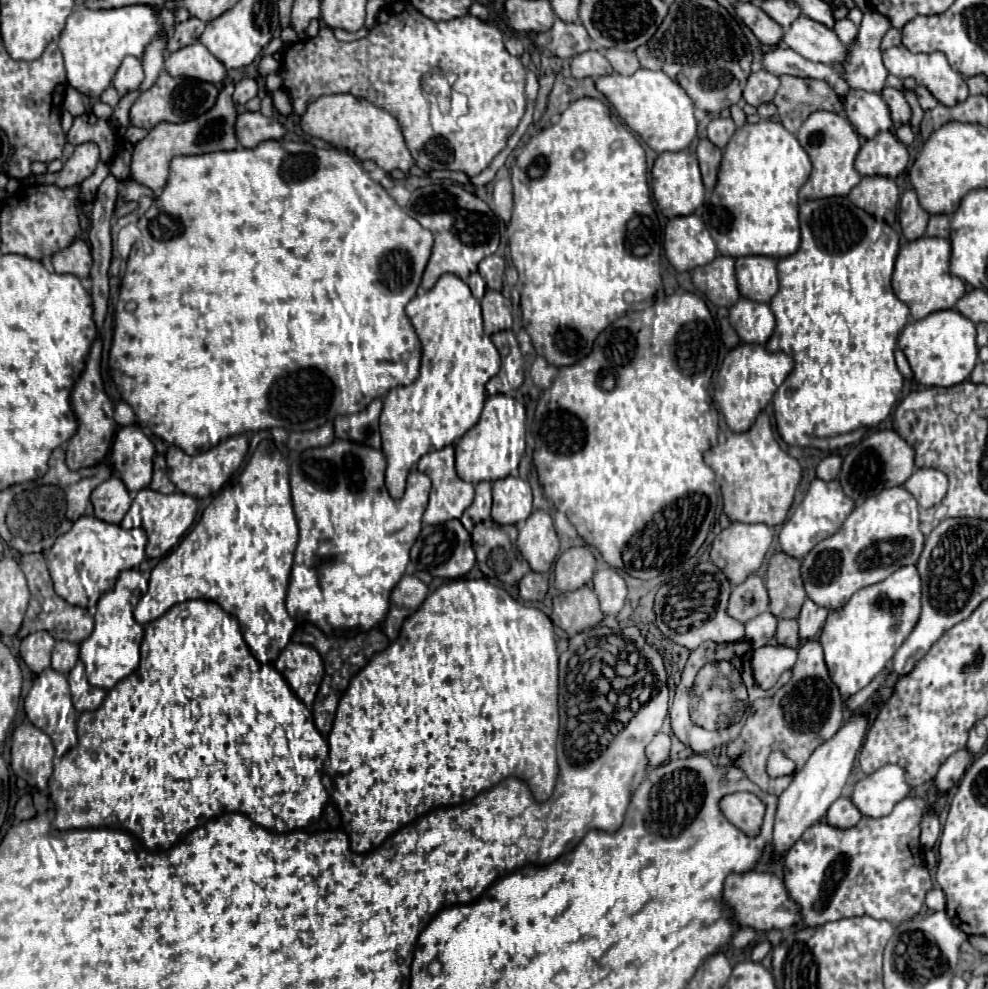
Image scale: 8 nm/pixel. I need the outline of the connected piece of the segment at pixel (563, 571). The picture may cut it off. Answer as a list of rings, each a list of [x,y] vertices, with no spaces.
[[[572,547],[564,551],[554,569],[554,585],[558,591],[574,591],[588,585],[596,571],[596,559],[588,547]]]

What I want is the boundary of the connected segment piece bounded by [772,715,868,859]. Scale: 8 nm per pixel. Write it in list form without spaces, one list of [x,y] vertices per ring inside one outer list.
[[[856,715],[852,717],[840,731],[826,743],[822,743],[808,763],[798,771],[788,785],[788,789],[778,797],[778,811],[776,811],[776,823],[774,823],[774,839],[772,839],[772,855],[778,859],[782,853],[790,851],[794,843],[802,837],[802,833],[814,825],[818,825],[828,807],[842,797],[842,789],[850,777],[856,753],[864,741],[868,729],[868,717]]]

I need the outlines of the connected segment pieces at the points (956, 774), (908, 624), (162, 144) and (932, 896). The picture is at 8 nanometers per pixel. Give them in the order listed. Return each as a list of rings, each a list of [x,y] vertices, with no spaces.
[[[960,749],[958,753],[948,757],[948,761],[940,767],[940,771],[938,771],[936,779],[934,779],[938,795],[948,793],[954,787],[954,783],[958,783],[964,777],[970,761],[972,761],[972,757],[970,757],[970,753],[966,749]]]
[[[904,565],[886,581],[860,589],[842,607],[840,613],[830,613],[820,635],[824,659],[830,679],[840,689],[842,697],[850,697],[864,689],[890,663],[900,645],[908,639],[920,619],[920,575],[916,565]]]
[[[226,83],[220,89],[214,107],[196,119],[184,121],[184,123],[158,123],[154,129],[150,129],[146,139],[142,139],[134,147],[132,165],[130,165],[132,179],[140,185],[150,187],[152,191],[160,191],[168,181],[168,165],[172,157],[236,149],[238,147],[238,137],[236,137],[238,109],[236,109],[236,103],[232,101],[232,91],[234,91],[234,85]]]
[[[932,889],[928,891],[928,897],[926,897],[926,905],[932,909],[932,911],[940,911],[946,907],[946,901],[944,901],[944,893],[942,889]]]

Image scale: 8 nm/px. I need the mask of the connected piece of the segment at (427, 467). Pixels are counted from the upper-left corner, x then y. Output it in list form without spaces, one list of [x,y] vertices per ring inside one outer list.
[[[444,447],[440,451],[432,451],[432,453],[424,455],[418,461],[418,471],[426,473],[430,477],[430,481],[432,481],[430,503],[428,503],[424,519],[422,519],[426,525],[438,525],[438,523],[446,523],[450,519],[460,519],[462,513],[472,505],[472,501],[474,501],[474,485],[462,481],[456,475],[456,469],[454,469],[454,447]]]

